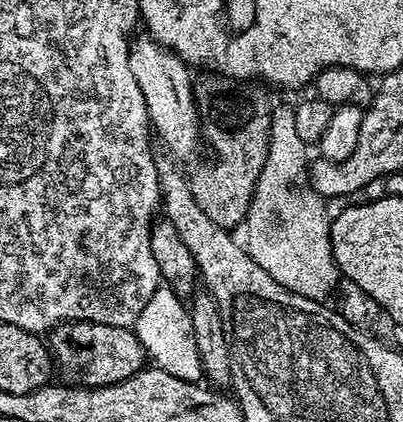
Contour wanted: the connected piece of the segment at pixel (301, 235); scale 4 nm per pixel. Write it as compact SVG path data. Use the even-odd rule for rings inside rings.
M293 103L290 104L282 104L275 105L272 110L272 118L271 118L271 141L268 144L268 152L266 162L264 163L262 174L259 178L256 179L255 184L255 192L251 196L251 204L247 211L246 218L244 222L239 223L238 226L232 228L230 230L232 241L239 247L239 249L246 252L254 262L258 262L278 284L282 286L286 286L287 289L290 289L292 292L296 294L302 294L304 297L308 297L312 300L323 301L327 299L326 297L331 291L332 293L335 291L337 284L340 280L340 271L336 264L335 258L333 256L333 246L332 246L332 210L329 210L328 204L329 201L320 195L318 191L314 188L305 185L298 186L297 184L301 182L302 176L306 174L306 169L310 164L310 157L308 158L308 150L310 150L309 145L300 138L300 135L297 133L296 129L296 107Z

